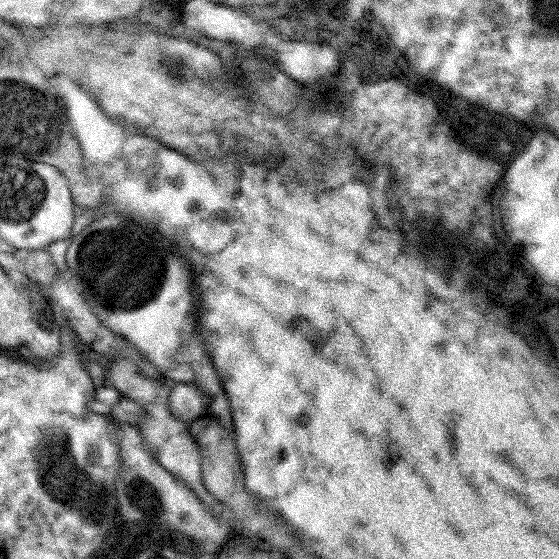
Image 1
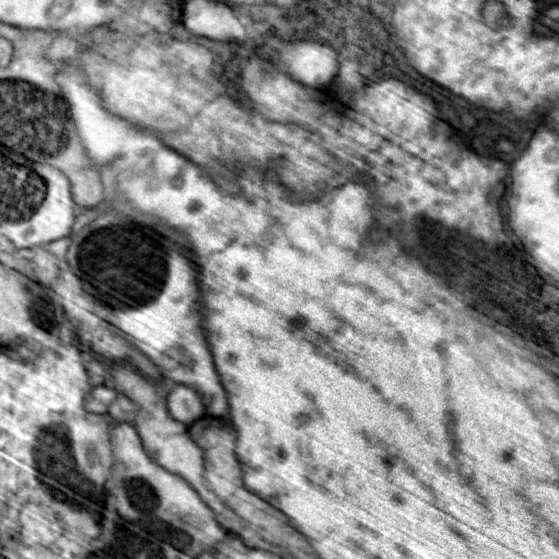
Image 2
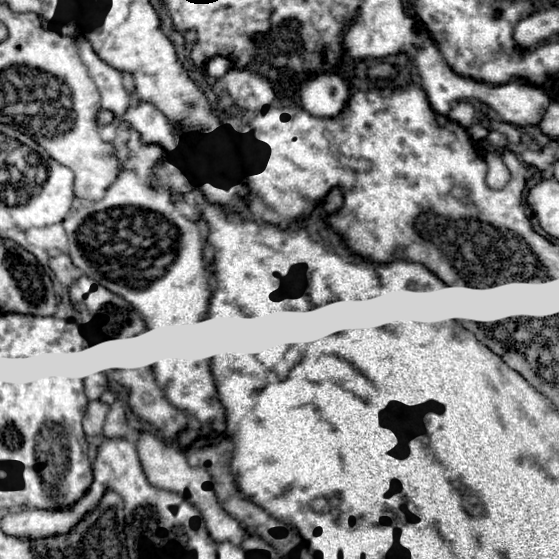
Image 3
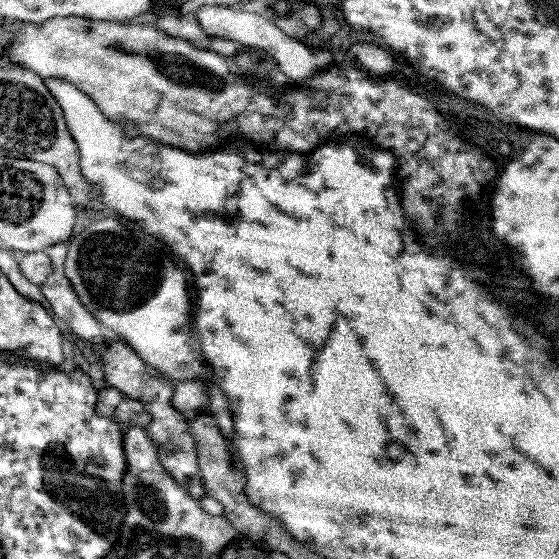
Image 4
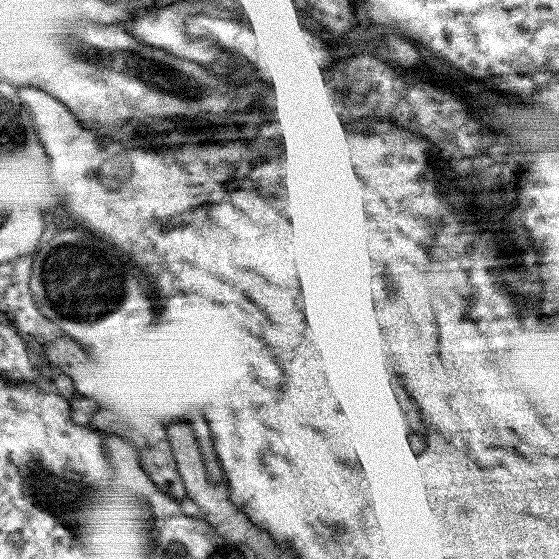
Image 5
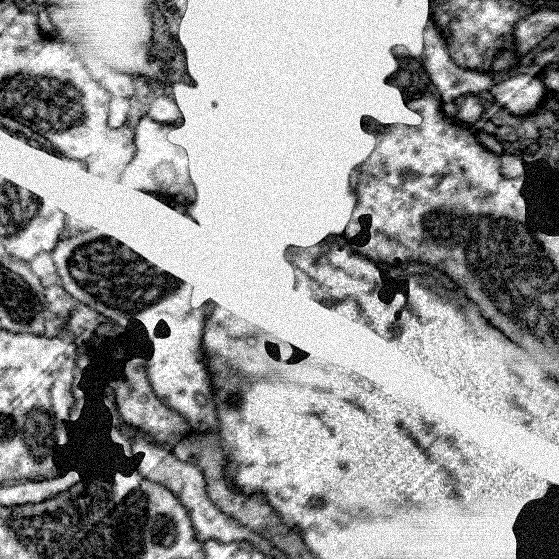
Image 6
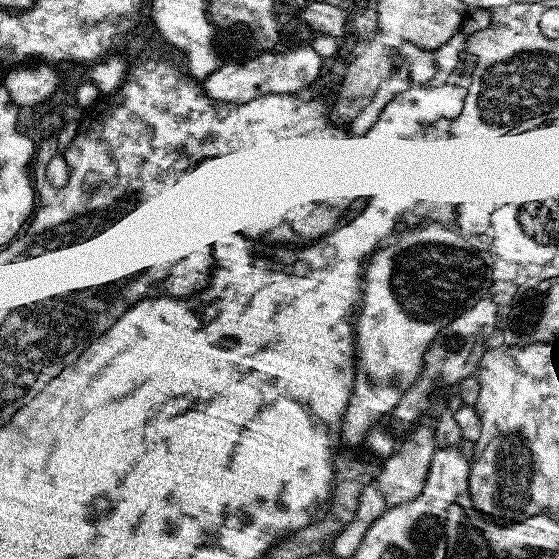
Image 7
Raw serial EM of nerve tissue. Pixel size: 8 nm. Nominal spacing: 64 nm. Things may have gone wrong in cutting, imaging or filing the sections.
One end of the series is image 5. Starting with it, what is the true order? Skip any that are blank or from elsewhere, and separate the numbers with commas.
5, 4, 1, 2, 7, 3, 6

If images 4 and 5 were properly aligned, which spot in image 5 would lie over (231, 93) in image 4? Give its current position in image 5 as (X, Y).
(207, 100)

